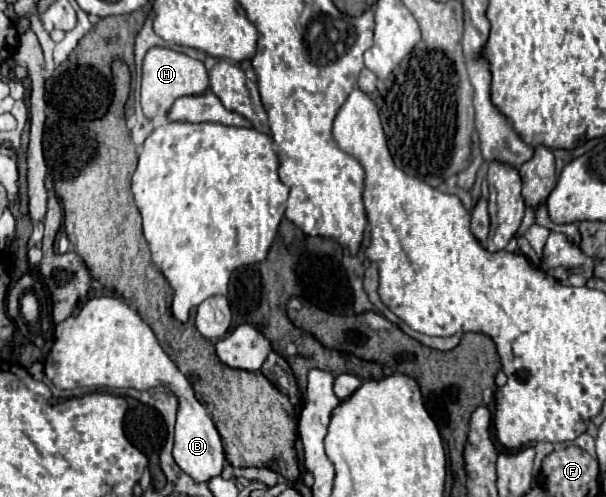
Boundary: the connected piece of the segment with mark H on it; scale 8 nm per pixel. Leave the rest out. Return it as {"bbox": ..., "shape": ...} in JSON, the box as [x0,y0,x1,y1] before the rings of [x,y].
{"bbox":[142,47,208,119],"shape":[[[152,47],[144,57],[142,71],[142,109],[148,119],[154,119],[156,115],[166,115],[178,97],[204,95],[208,91],[208,71],[202,61],[172,49]]]}

